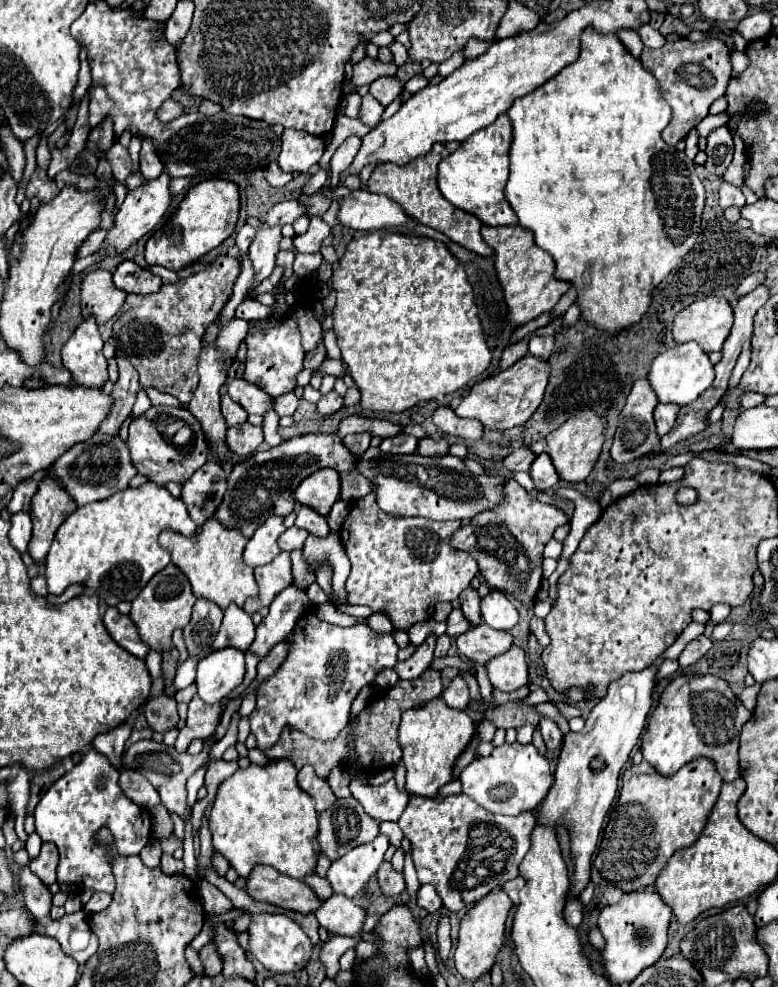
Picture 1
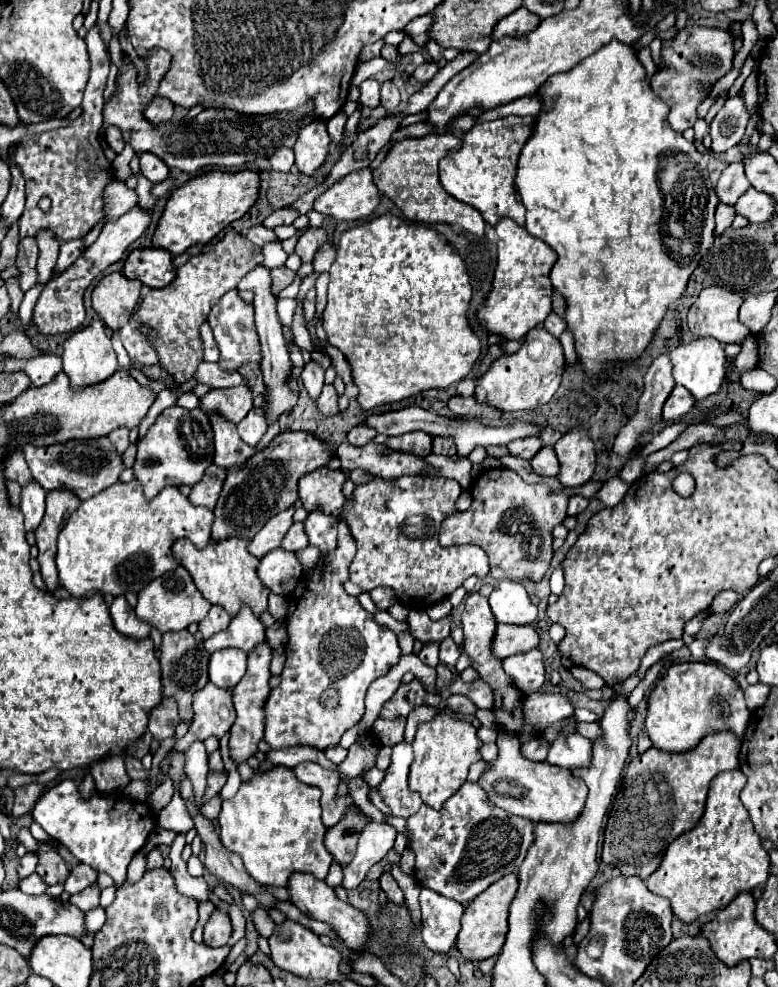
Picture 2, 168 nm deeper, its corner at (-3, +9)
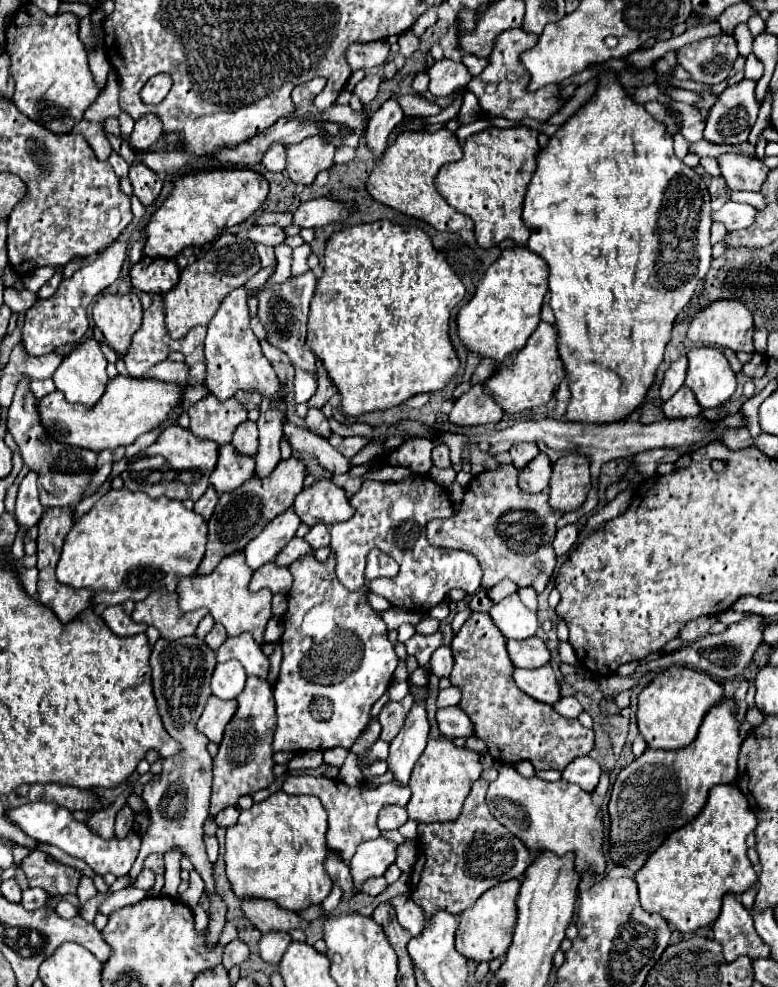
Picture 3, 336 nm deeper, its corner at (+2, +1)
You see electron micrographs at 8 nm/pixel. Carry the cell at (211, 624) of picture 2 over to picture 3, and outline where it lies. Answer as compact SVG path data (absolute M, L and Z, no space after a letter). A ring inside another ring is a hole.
M214 624L214 628L206 634L204 642L206 642L212 650L218 650L218 646L220 646L226 638L228 638L228 634L226 634L226 630L222 630L222 624Z

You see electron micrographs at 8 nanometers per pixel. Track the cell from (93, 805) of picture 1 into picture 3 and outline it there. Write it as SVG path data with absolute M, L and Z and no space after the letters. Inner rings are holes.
M30 802L28 806L8 810L8 816L30 838L34 838L38 842L54 844L54 846L62 848L66 854L84 860L94 870L94 874L98 874L98 876L104 876L104 874L110 872L116 878L120 878L120 876L128 874L136 856L138 856L138 850L140 850L140 834L128 832L128 836L124 836L124 838L112 836L112 838L104 840L88 824L74 820L70 810L64 810L62 806L58 806L54 802Z

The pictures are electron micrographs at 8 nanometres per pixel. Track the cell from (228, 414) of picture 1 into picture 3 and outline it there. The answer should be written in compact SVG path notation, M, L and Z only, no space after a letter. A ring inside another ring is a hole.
M208 394L188 408L190 430L200 438L214 440L216 444L230 442L236 426L248 418L246 414L246 408L236 398L220 402L214 394Z

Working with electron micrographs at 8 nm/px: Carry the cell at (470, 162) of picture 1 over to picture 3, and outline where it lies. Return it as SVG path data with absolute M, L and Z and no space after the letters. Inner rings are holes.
M528 126L486 128L464 142L462 160L440 168L436 176L438 192L454 210L472 218L474 234L482 248L490 248L506 238L512 238L516 244L528 242L530 232L522 222L522 202L538 150L538 132Z

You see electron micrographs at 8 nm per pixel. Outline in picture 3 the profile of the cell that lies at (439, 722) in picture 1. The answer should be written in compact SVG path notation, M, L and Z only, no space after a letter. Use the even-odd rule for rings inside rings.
M448 738L428 740L428 746L418 758L412 770L412 778L408 782L408 788L412 790L412 798L406 804L408 816L416 822L426 822L426 824L458 818L466 794L470 792L474 780L480 778L480 774L482 774L482 762L478 752L472 752L464 746L460 748Z

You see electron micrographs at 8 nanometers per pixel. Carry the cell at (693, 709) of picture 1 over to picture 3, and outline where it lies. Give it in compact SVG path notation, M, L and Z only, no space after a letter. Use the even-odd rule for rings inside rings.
M672 666L656 676L638 696L638 728L646 744L656 750L678 750L696 740L706 712L724 700L722 686L708 674L686 666Z

